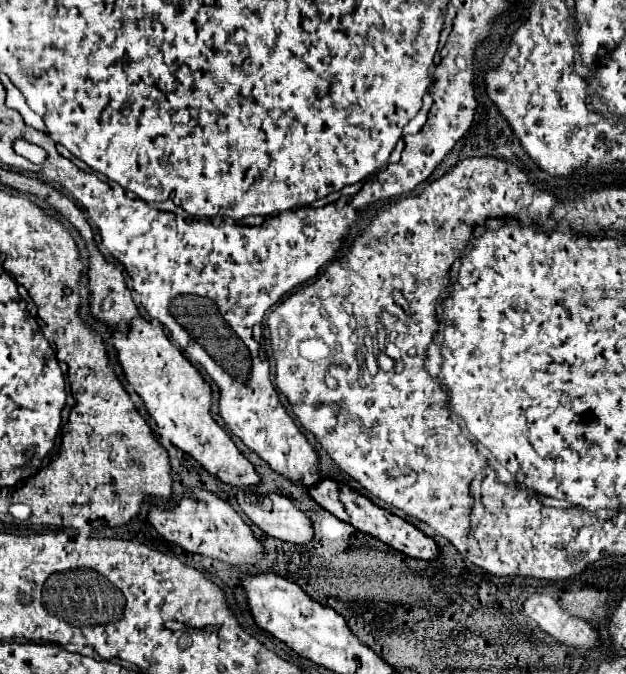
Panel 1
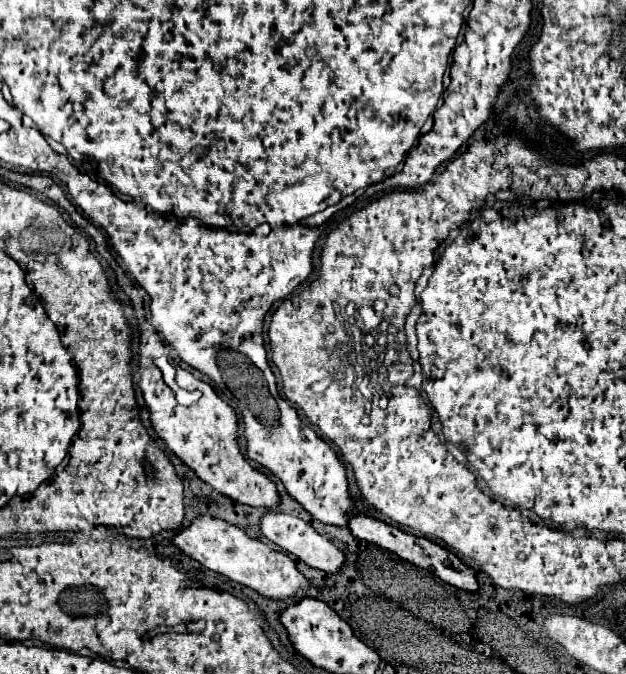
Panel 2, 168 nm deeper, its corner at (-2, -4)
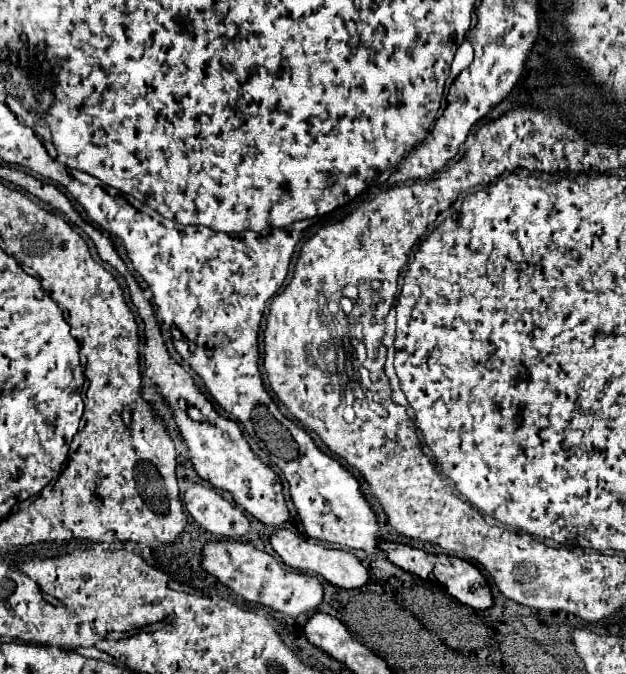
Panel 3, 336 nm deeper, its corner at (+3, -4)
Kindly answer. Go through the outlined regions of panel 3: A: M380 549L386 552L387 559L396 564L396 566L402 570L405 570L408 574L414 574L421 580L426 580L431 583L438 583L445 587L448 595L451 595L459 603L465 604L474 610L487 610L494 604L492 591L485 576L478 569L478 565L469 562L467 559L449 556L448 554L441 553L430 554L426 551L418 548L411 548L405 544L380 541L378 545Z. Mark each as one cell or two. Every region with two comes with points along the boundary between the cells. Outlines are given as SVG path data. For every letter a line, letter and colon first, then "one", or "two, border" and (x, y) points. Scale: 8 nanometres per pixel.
A: one

